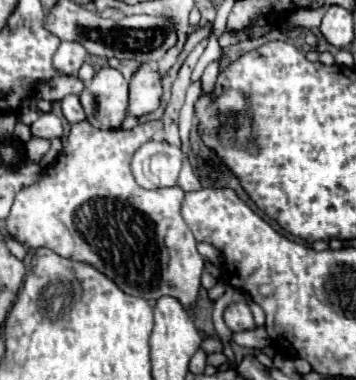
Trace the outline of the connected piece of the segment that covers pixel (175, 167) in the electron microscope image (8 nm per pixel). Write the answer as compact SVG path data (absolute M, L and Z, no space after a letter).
M148 140L132 158L132 174L142 188L176 186L182 166L182 152L168 142Z

